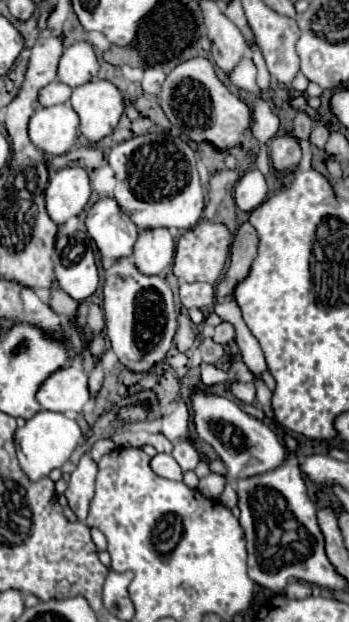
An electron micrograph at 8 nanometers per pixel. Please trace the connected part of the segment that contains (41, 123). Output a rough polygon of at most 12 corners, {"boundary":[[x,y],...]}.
{"boundary":[[70,102],[40,104],[30,140],[46,154],[66,154],[80,136]]}

